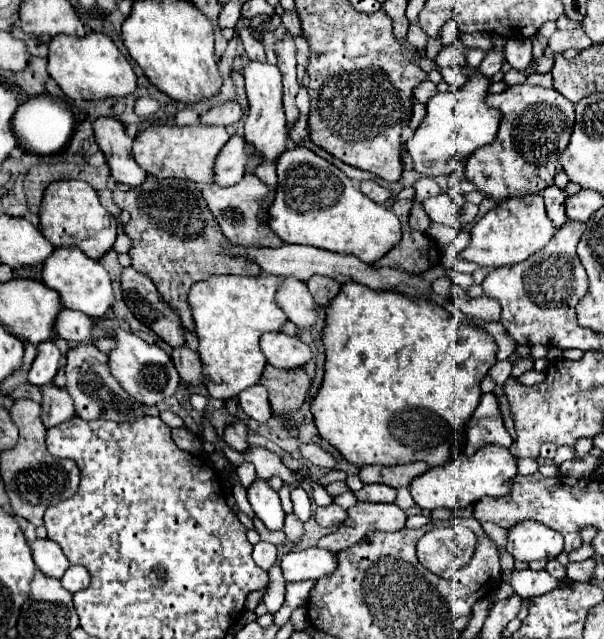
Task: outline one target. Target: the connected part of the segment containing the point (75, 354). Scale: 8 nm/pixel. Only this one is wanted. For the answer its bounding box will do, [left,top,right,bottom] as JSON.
[66,344,146,422]

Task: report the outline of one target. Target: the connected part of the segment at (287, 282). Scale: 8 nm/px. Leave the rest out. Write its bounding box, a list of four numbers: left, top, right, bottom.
[276,278,318,330]

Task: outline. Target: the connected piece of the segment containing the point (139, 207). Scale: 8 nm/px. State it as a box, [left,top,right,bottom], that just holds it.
[114,176,262,332]

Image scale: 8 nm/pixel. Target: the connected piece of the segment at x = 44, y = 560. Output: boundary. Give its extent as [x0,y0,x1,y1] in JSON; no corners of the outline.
[30,540,70,578]

